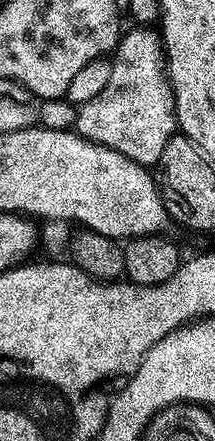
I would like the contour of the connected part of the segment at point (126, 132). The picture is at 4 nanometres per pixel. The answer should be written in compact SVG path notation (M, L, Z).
M130 26L121 33L110 60L112 74L92 102L77 105L74 128L78 135L108 146L143 166L157 165L164 146L179 131L174 87L167 71L161 35L150 26Z

